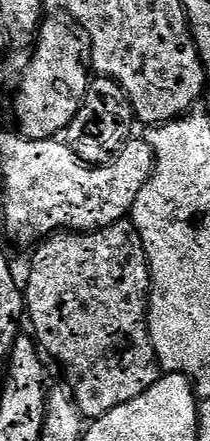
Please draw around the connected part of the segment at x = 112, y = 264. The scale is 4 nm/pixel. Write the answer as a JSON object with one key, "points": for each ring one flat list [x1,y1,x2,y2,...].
{"points":[[125,219,117,221,108,228,102,228,99,232,86,234,56,232,54,236,48,236,46,240,42,241,34,249,34,252,35,257,31,260,31,273,27,276,27,284,25,280,25,316,28,321,31,319,31,324,35,327,36,338,34,337,34,339,37,341,38,347,48,357,51,355,67,371,68,382,66,381,66,383,69,385,71,397,75,399,75,405,78,406,81,415,88,421,99,420,117,406,127,404,133,398,145,394,145,390,149,390,159,380,161,369,159,360,155,357,151,331,147,329,147,309,151,299,151,267,147,264,147,255,135,225,131,223,130,219]]}

